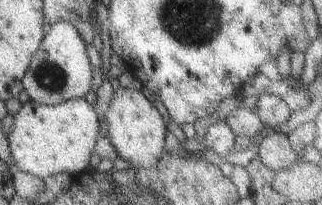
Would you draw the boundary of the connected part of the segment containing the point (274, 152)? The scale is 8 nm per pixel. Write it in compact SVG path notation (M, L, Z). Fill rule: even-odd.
M282 130L266 134L259 141L257 156L272 171L286 169L297 158Z

